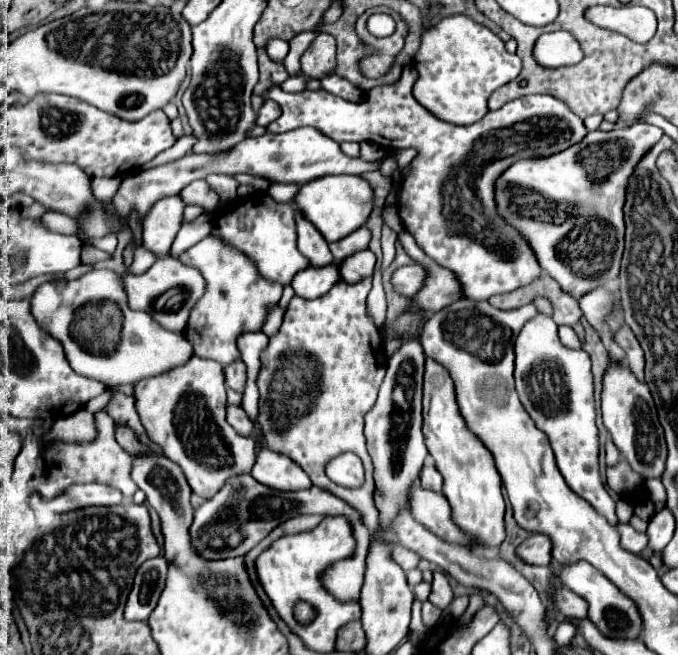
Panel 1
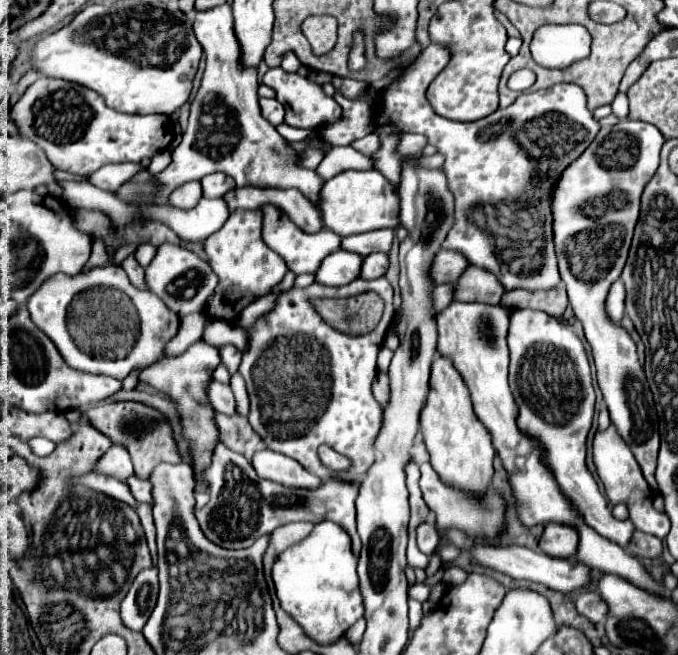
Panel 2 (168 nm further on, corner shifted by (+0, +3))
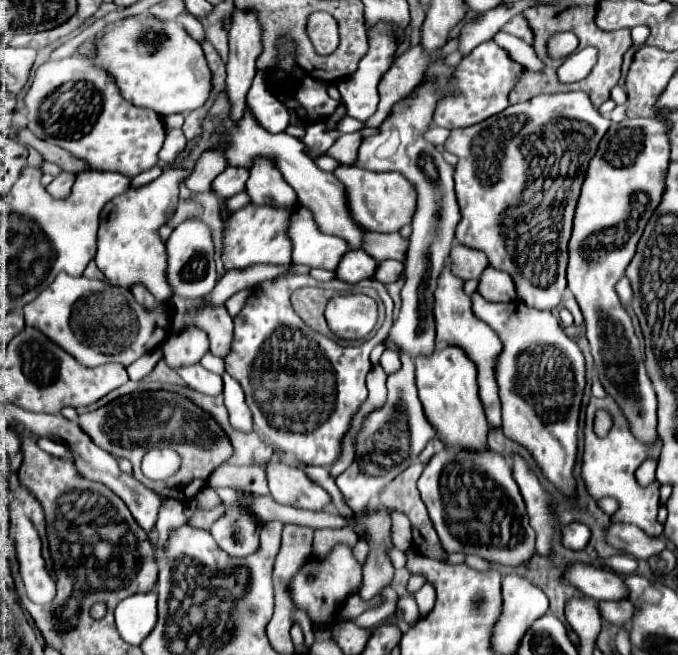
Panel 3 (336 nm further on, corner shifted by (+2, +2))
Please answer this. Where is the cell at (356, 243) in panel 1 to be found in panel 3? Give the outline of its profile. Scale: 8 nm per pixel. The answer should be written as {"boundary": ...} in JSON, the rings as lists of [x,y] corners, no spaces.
{"boundary":[[[365,233],[361,249],[377,261],[385,261],[385,259],[403,261],[407,239],[403,239],[399,233]]]}

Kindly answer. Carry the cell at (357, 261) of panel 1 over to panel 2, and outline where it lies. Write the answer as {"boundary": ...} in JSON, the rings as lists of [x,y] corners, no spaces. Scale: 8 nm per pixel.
{"boundary":[[[371,254],[363,260],[363,268],[361,268],[361,278],[365,280],[375,280],[379,276],[385,276],[389,268],[389,258],[387,254]]]}

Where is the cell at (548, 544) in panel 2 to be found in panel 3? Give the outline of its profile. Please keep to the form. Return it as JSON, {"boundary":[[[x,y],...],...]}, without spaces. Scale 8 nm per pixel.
{"boundary":[[[573,521],[573,523],[569,523],[569,525],[563,527],[561,543],[563,543],[563,547],[567,547],[571,551],[583,551],[585,545],[587,545],[587,541],[589,541],[589,537],[591,537],[589,527],[583,525],[583,523]]]}

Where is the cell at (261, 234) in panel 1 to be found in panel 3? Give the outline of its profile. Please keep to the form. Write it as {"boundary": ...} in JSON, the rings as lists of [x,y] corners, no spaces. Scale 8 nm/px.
{"boundary":[[[299,207],[291,215],[287,237],[291,239],[293,263],[307,267],[335,269],[343,253],[349,249],[341,237],[321,233],[313,221],[313,215],[309,215],[309,209],[305,207]]]}

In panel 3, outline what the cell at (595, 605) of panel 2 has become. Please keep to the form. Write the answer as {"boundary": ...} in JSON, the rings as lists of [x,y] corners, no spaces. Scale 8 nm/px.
{"boundary":[[[599,601],[597,607],[601,617],[615,627],[625,625],[629,613],[633,613],[633,605],[629,605],[629,601]]]}

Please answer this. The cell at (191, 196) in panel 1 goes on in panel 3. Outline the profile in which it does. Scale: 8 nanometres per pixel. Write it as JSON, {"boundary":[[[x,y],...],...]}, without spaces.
{"boundary":[[[227,167],[223,173],[219,173],[213,183],[211,183],[211,189],[217,197],[223,197],[223,199],[229,199],[237,193],[241,193],[245,189],[245,181],[249,177],[249,171],[245,169],[233,169],[233,167]]]}

